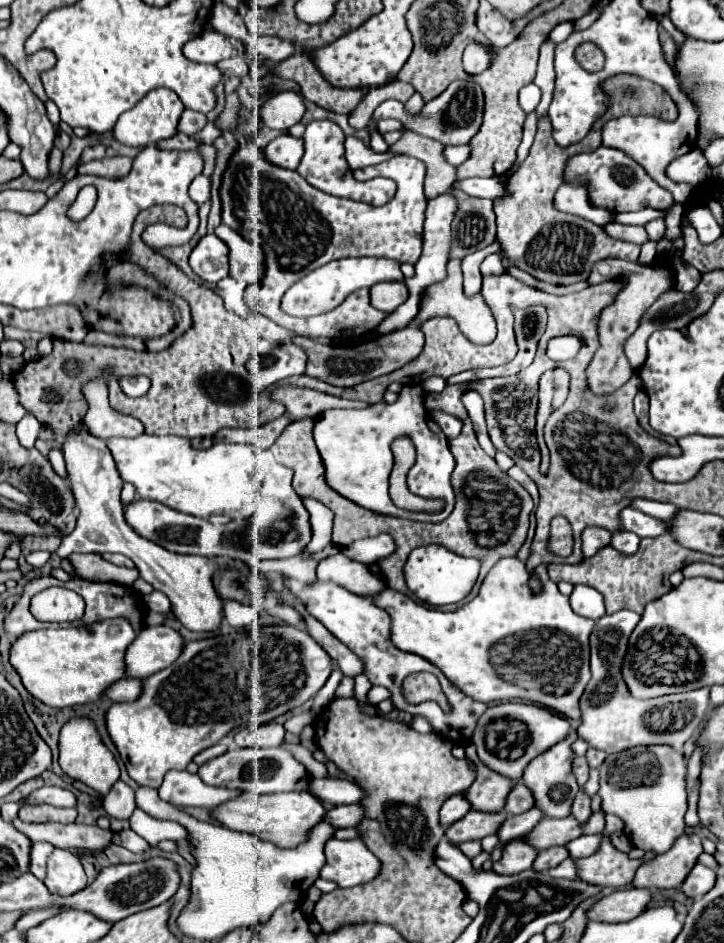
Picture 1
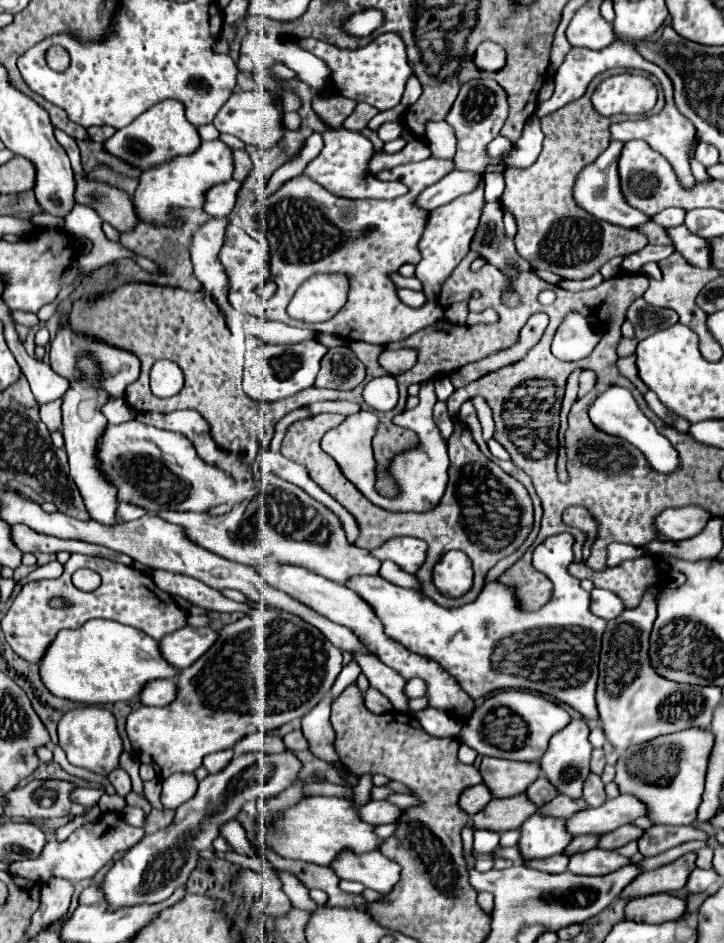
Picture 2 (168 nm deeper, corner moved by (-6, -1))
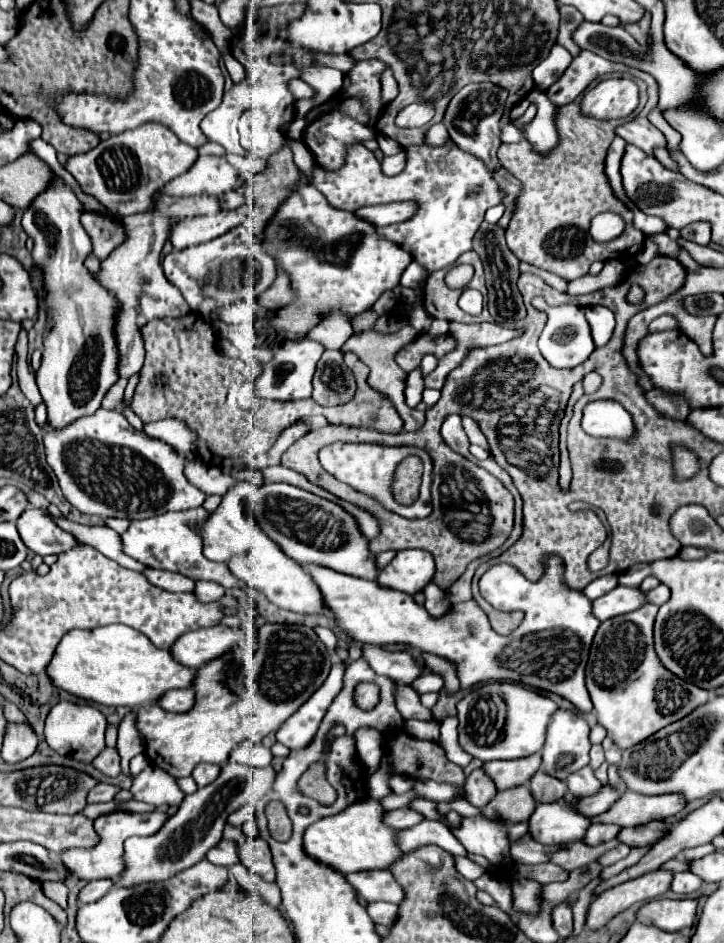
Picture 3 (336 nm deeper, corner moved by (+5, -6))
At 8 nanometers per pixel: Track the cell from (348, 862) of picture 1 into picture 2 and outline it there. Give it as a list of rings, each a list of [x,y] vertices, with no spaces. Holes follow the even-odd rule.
[[[379,850],[367,854],[343,852],[331,864],[331,868],[337,872],[339,878],[361,882],[381,894],[389,894],[401,878],[401,866],[385,858]]]

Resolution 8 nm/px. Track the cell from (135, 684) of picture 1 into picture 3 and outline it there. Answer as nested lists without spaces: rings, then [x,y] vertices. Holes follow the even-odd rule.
[[[172,689],[170,693],[164,693],[164,697],[160,697],[158,705],[164,711],[188,711],[194,705],[194,691],[192,689]]]

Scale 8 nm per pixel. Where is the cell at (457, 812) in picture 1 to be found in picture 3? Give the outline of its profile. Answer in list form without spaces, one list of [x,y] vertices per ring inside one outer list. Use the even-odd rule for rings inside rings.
[[[476,769],[468,775],[464,783],[464,799],[474,807],[484,807],[496,795],[492,779],[484,775],[482,769]]]

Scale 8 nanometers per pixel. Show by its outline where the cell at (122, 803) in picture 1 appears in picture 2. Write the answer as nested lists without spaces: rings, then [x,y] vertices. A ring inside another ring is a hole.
[[[115,768],[115,772],[109,772],[107,780],[115,786],[119,796],[125,796],[125,794],[131,792],[131,778],[123,768]]]

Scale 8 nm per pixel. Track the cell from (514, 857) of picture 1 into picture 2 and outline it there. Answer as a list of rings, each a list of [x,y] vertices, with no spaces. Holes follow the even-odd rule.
[[[533,814],[521,826],[519,848],[525,860],[547,858],[563,854],[567,844],[571,844],[571,834],[567,832],[567,820],[559,820],[545,814]]]

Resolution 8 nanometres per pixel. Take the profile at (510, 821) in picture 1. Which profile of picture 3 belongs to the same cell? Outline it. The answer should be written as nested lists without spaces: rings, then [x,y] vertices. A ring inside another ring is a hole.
[[[604,785],[600,789],[600,793],[596,793],[596,797],[582,797],[574,803],[574,809],[584,815],[584,817],[594,817],[604,813],[616,799],[620,797],[620,789],[612,789],[608,785]]]

